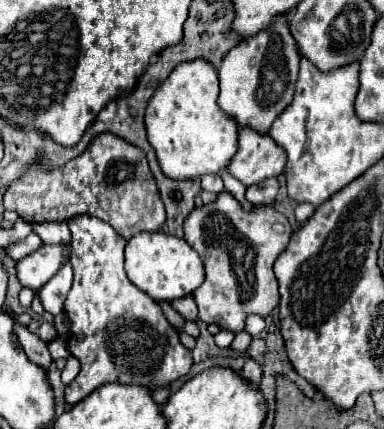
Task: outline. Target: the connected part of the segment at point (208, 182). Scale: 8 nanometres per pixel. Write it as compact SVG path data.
M205 174L205 176L201 176L201 188L219 194L223 190L223 180L219 174Z

